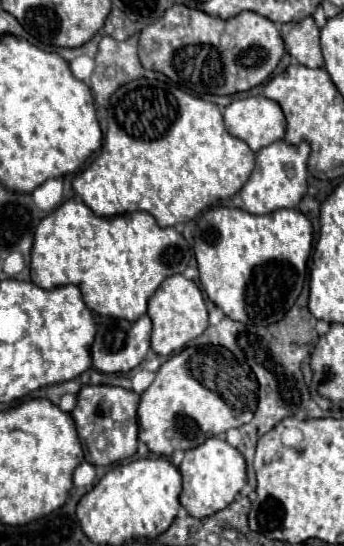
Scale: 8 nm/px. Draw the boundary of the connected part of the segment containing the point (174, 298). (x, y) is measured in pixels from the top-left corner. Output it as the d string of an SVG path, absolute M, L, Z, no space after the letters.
M174 274L158 286L158 290L148 300L148 316L152 320L152 350L160 356L170 356L174 352L184 350L184 346L200 336L208 326L208 312L204 306L204 298L200 288L186 280L182 274Z

